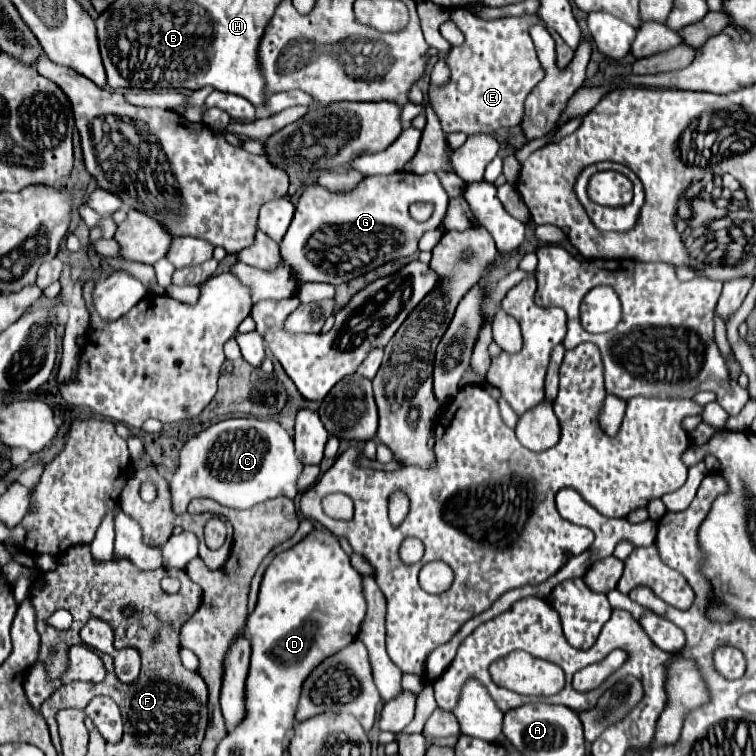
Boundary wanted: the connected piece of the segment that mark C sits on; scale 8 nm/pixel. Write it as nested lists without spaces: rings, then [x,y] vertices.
[[[226,419],[186,441],[178,469],[168,479],[172,511],[182,515],[194,497],[208,497],[224,507],[250,509],[274,497],[294,499],[302,463],[294,455],[294,439],[274,419]]]

